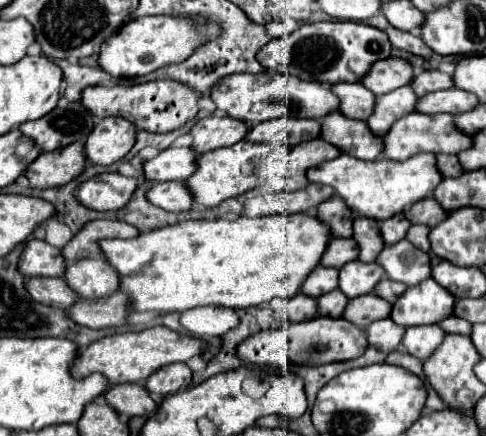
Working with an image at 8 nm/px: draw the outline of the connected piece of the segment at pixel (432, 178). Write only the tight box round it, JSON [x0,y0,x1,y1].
[307,153,443,221]

